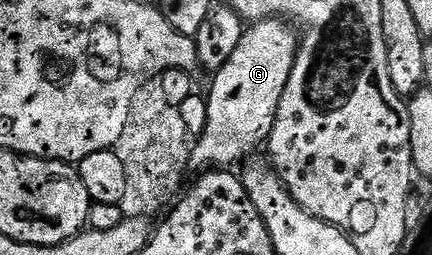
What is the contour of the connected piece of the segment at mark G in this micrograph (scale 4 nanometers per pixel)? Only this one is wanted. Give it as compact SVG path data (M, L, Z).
M265 19L246 28L237 45L237 49L225 63L224 67L214 72L211 89L207 91L208 120L205 129L192 144L189 152L188 168L201 173L205 170L227 169L229 165L239 162L243 157L252 156L258 146L266 142L271 134L275 113L279 108L281 93L293 73L295 54L299 51L300 36L295 35L296 28L290 22L279 19Z

